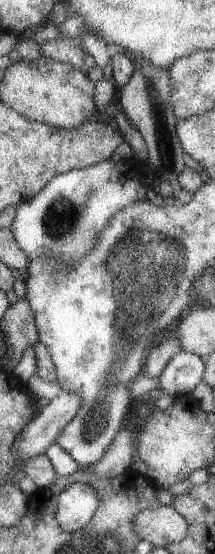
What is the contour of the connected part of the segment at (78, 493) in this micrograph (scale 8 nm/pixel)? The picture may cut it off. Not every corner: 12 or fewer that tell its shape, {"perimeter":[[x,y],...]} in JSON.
{"perimeter":[[86,484],[68,486],[54,520],[64,532],[83,527],[99,503]]}

